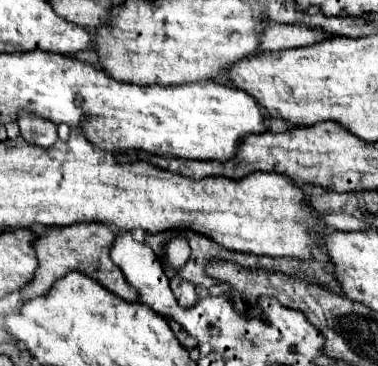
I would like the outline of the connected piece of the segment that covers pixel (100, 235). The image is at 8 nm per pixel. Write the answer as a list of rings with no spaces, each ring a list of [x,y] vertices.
[[[81,223],[81,225],[69,225],[65,229],[47,229],[45,233],[41,233],[35,241],[33,241],[33,249],[37,253],[37,277],[33,277],[33,281],[29,281],[29,285],[25,285],[25,289],[21,289],[21,301],[33,299],[41,293],[45,293],[55,279],[71,273],[71,271],[79,271],[91,279],[95,279],[97,283],[101,283],[109,293],[125,299],[125,301],[139,301],[139,295],[133,287],[127,285],[121,269],[109,259],[109,245],[115,239],[115,231],[111,231],[107,225],[97,225],[97,223]]]

